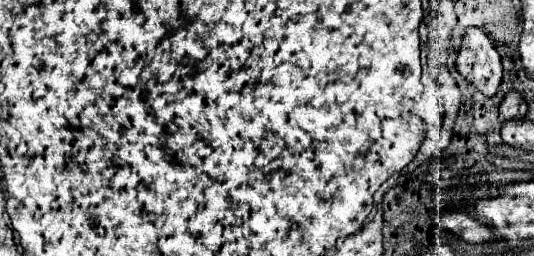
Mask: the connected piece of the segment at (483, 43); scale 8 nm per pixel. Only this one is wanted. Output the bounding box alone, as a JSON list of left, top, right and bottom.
[456,28,502,98]

